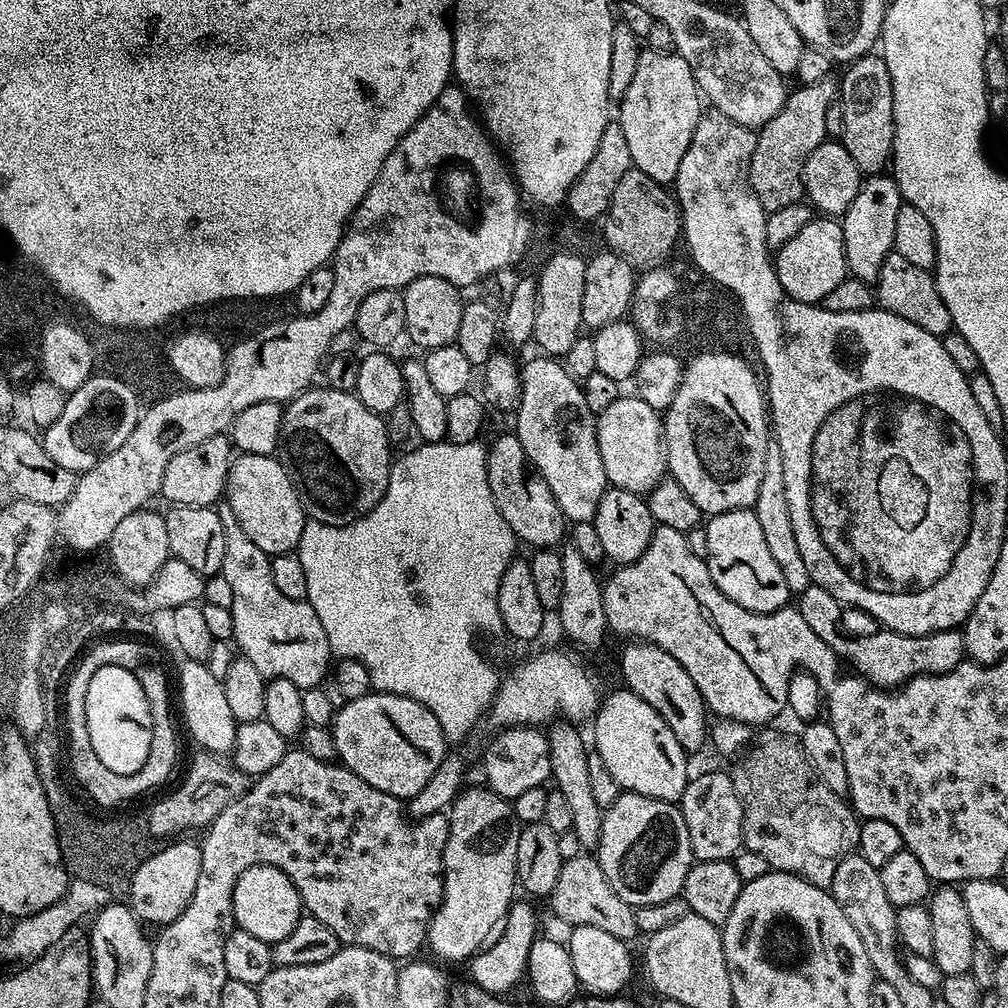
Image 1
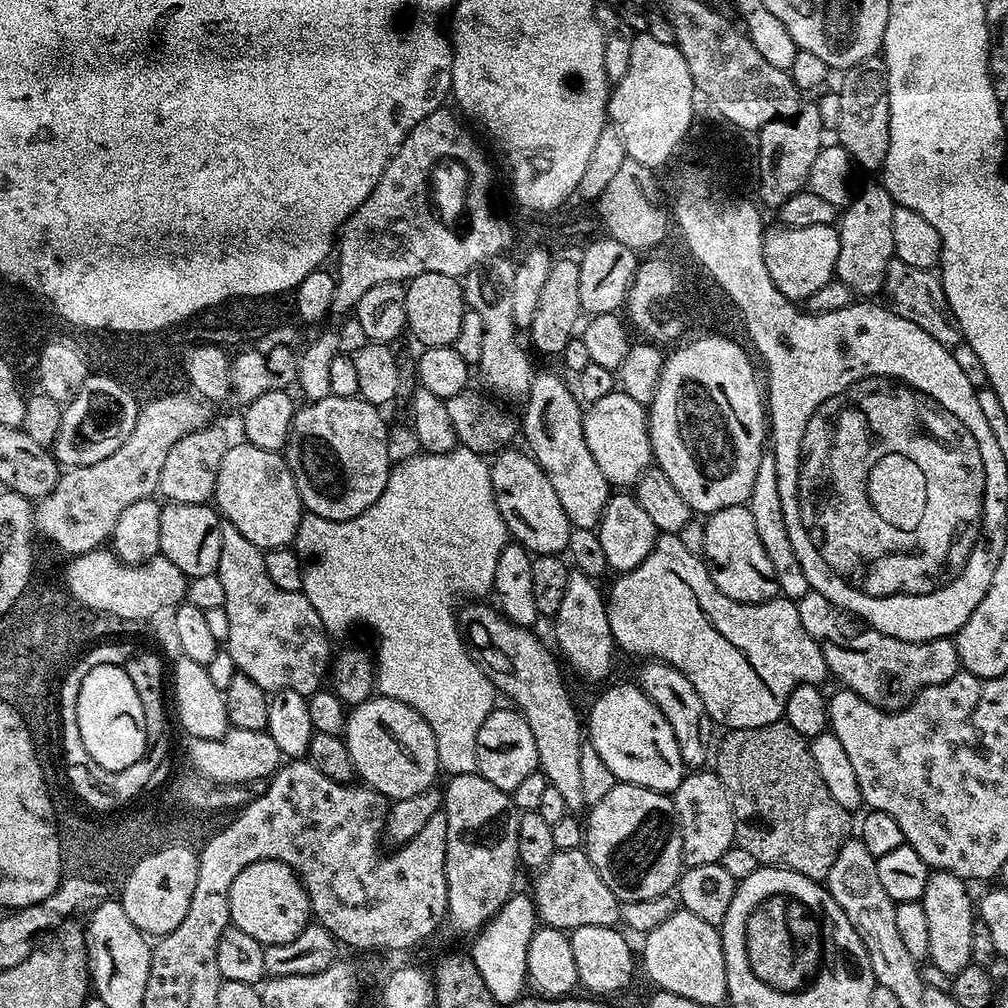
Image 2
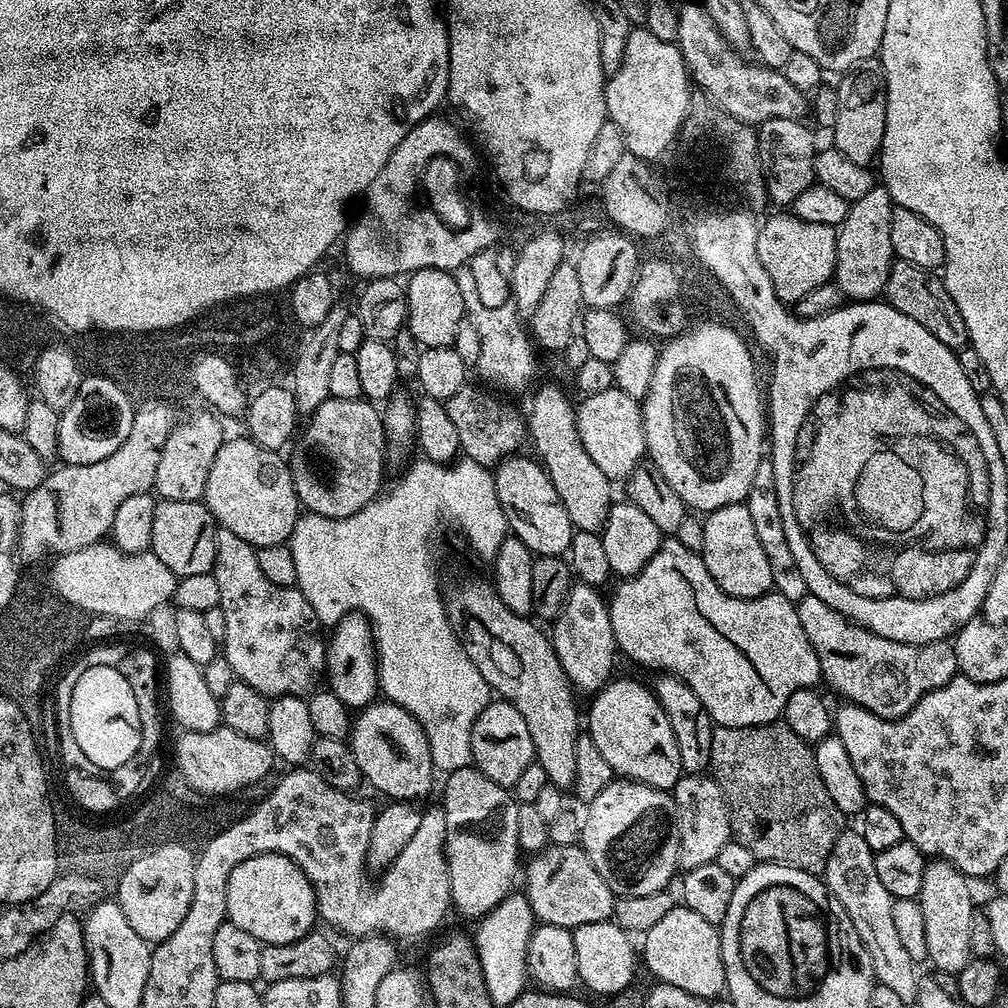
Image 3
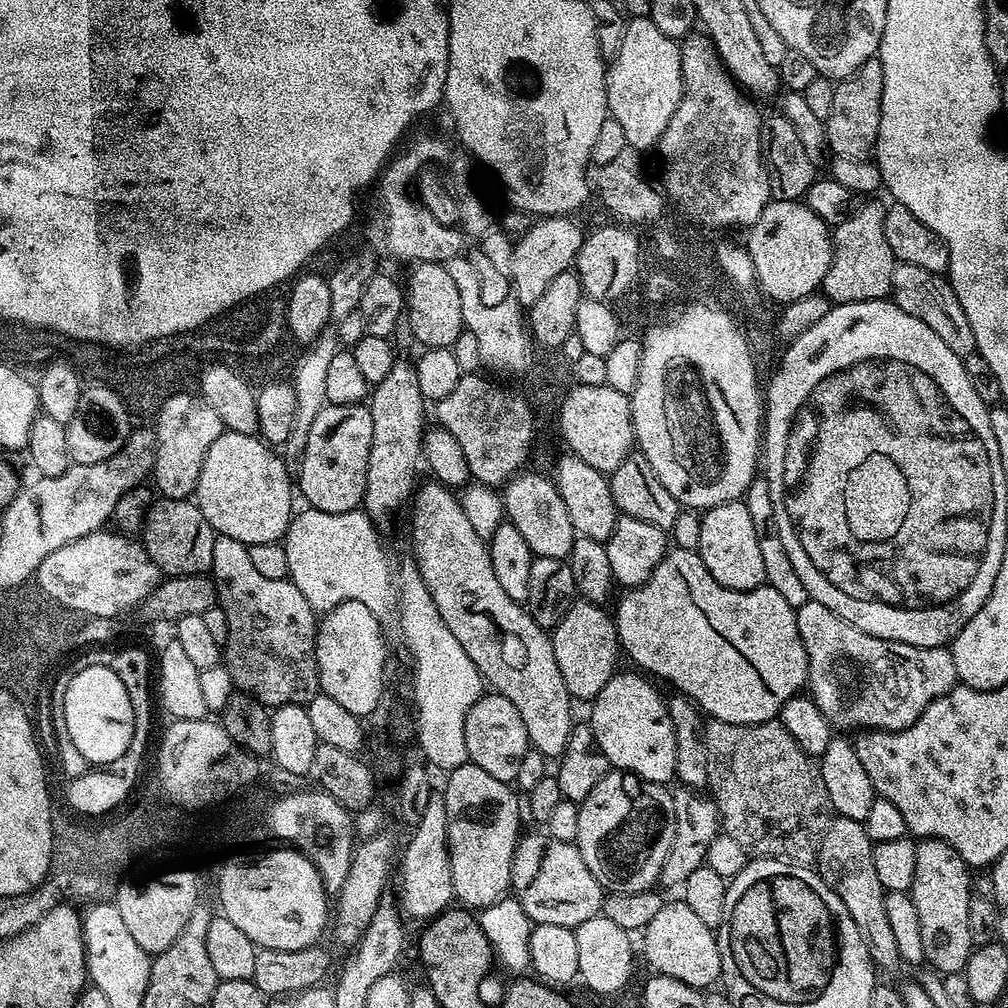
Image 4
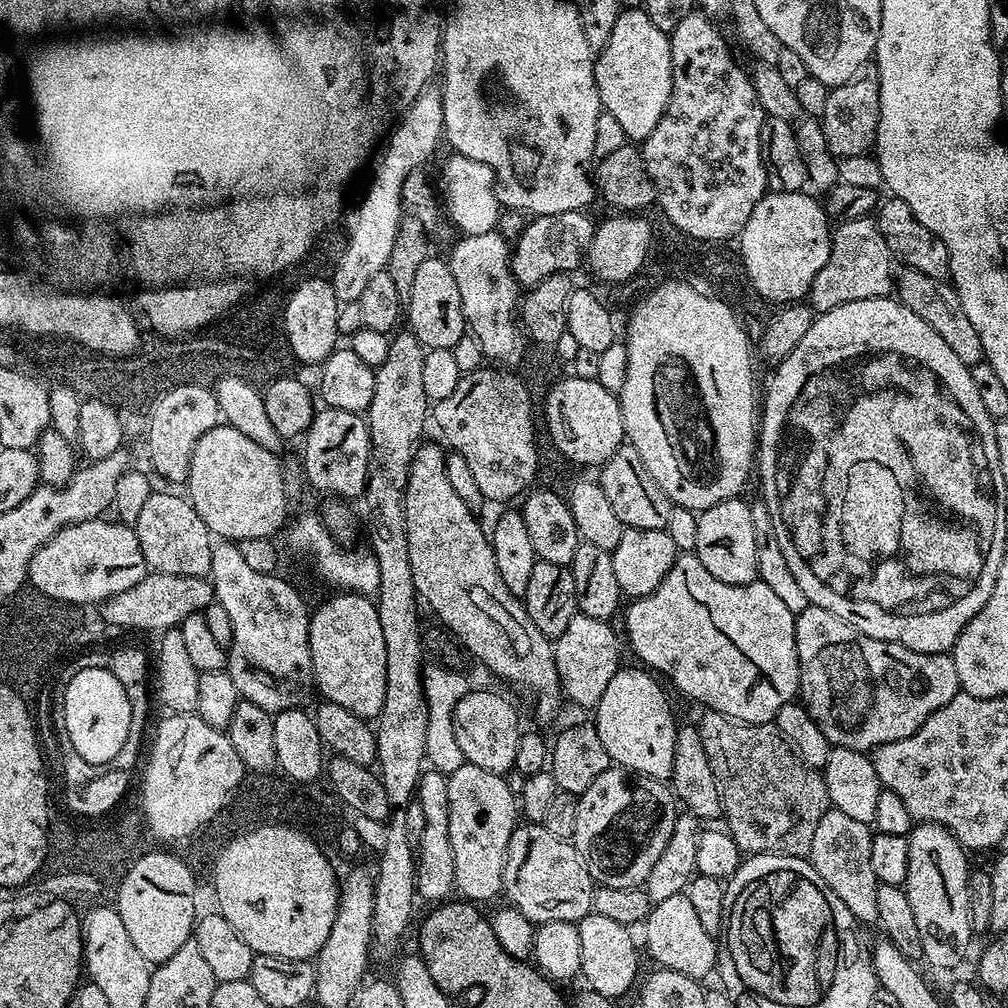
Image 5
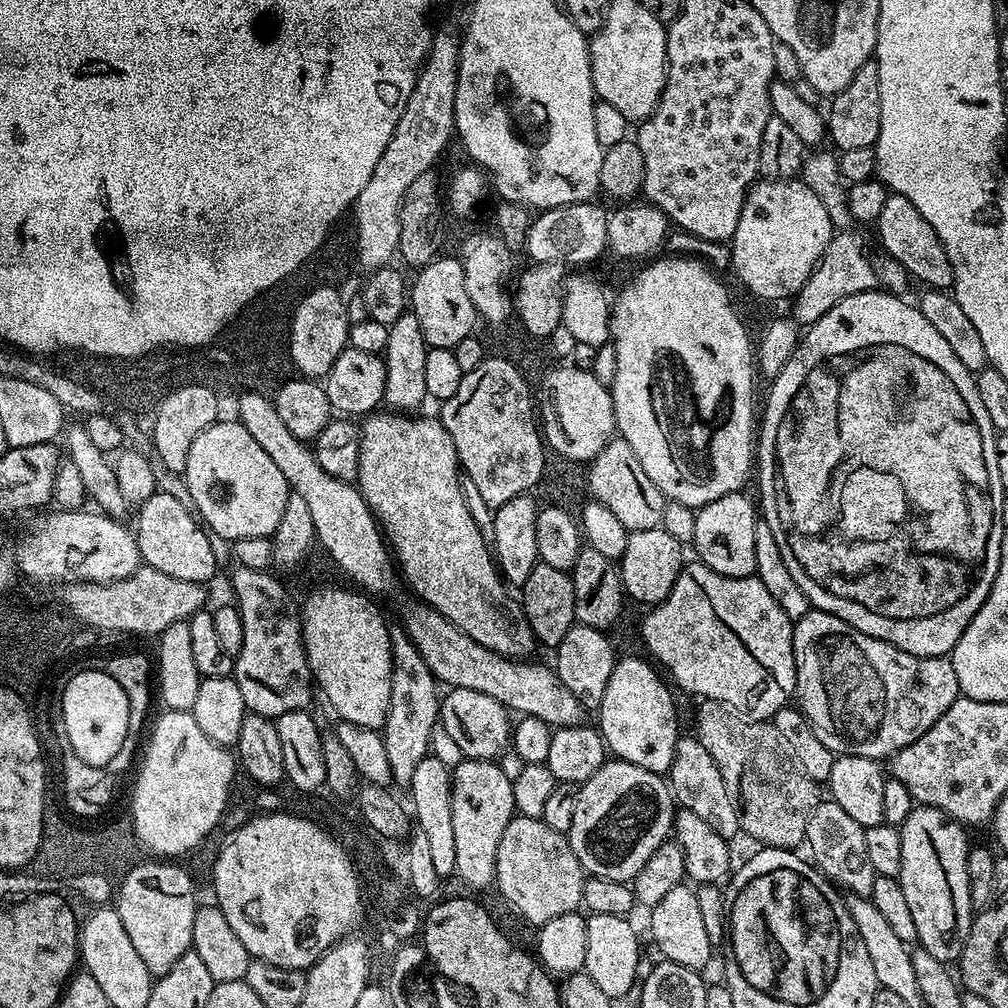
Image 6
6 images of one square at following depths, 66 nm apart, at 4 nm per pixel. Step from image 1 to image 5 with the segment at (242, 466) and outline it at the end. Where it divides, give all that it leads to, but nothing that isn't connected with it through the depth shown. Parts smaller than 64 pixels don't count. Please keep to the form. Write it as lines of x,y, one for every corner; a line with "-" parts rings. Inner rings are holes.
221,422
198,440
190,462
190,474
186,481
187,499
192,501
194,510
206,522
213,537
223,538
228,542
239,542
246,538
272,538
280,527
285,527
284,519
288,516
290,503
283,492
283,470
277,453
258,446
242,430
234,430
226,422

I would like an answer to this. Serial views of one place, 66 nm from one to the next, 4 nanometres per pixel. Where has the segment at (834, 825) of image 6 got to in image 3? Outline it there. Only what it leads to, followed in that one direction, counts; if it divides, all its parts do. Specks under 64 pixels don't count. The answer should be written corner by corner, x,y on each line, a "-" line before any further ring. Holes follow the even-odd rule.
845,829
832,844
827,858
823,877
829,892
846,910
851,925
858,933
858,938
870,954
872,969
876,980
882,986
894,990
898,998
906,1002
915,1001
918,990
918,965
899,941
895,931
893,916
893,897
882,885
876,871
875,853
870,850
859,831

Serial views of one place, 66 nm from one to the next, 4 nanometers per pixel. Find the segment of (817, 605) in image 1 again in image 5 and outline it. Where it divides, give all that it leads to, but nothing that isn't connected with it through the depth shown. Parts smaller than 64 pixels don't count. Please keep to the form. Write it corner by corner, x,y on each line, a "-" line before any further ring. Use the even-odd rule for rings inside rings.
809,604
806,610
796,613
796,645
800,663
799,699
832,746
868,754
886,742
910,738
930,714
946,706
960,691
958,670
954,670
951,655
922,654
895,640
875,640
850,626
850,622
842,622
838,614
822,610
822,606

